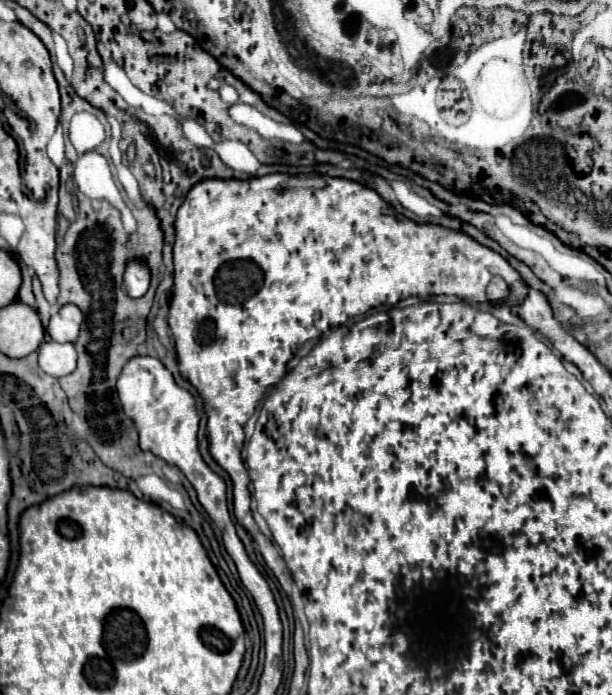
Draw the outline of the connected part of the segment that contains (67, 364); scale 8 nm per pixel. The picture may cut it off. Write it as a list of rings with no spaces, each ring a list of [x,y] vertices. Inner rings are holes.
[[[43,342],[39,348],[39,366],[55,378],[67,376],[77,368],[77,350],[73,344]]]

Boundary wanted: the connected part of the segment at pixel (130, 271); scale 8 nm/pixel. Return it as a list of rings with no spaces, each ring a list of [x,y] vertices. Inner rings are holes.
[[[143,258],[129,260],[125,266],[123,284],[125,284],[125,292],[129,294],[129,298],[145,296],[149,290],[149,284],[151,284],[151,270],[149,270],[147,260],[143,260]]]

